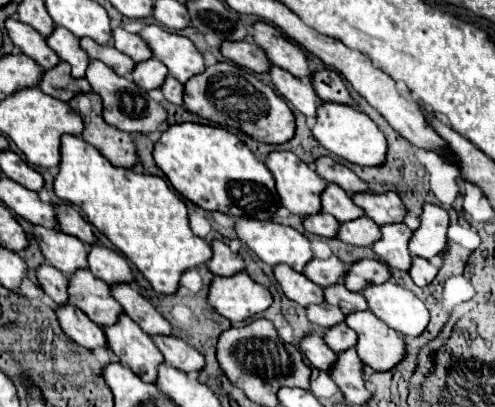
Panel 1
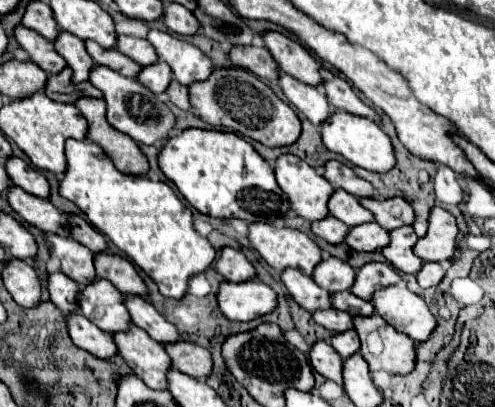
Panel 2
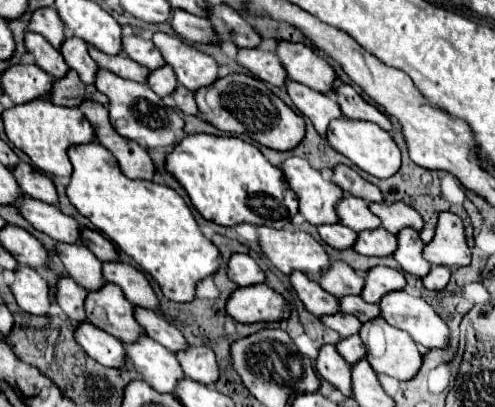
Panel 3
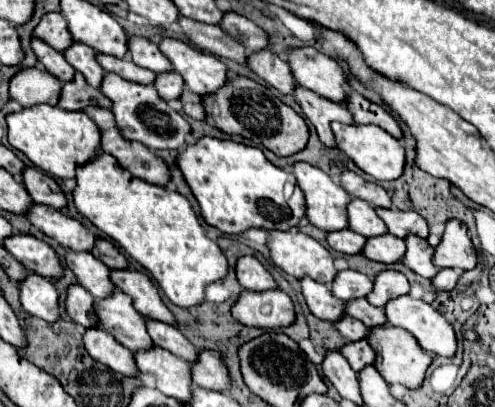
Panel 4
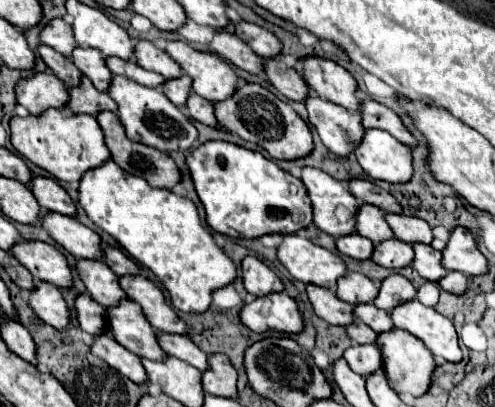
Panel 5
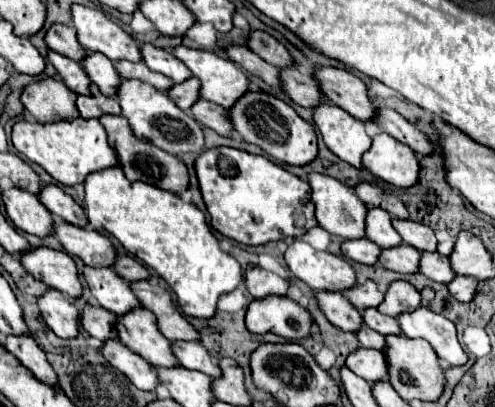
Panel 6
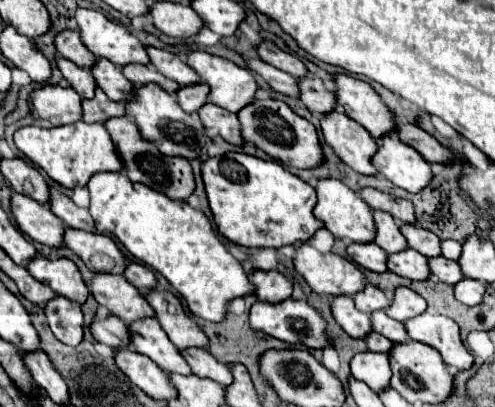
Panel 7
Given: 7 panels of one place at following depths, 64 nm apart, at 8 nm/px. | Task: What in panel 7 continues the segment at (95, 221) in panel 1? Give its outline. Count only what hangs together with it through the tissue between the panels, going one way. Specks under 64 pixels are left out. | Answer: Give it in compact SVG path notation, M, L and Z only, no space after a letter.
M122 172L92 176L88 190L90 214L96 220L98 232L114 234L132 256L160 272L180 292L192 316L222 322L230 300L256 292L242 264L226 250L224 242L214 232L208 216L194 210L188 202L170 200L144 184L134 184Z

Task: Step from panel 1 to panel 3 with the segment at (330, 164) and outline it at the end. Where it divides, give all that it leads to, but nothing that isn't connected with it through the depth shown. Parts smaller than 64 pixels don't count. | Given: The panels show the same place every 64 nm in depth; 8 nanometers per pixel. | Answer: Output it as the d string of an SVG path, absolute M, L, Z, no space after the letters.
M344 164L334 168L332 182L336 182L346 194L358 196L366 202L384 202L384 194L380 192L378 186L370 184L368 180L364 180L360 174L356 174L352 168L348 168Z

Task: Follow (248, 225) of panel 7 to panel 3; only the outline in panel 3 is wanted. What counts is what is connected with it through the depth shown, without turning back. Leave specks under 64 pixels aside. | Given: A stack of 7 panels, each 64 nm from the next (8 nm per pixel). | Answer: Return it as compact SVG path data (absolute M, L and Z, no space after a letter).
M212 134L186 136L168 154L166 170L186 188L202 218L220 226L248 222L256 226L286 228L298 212L296 194L288 188L282 170L272 166L254 144L240 138Z

